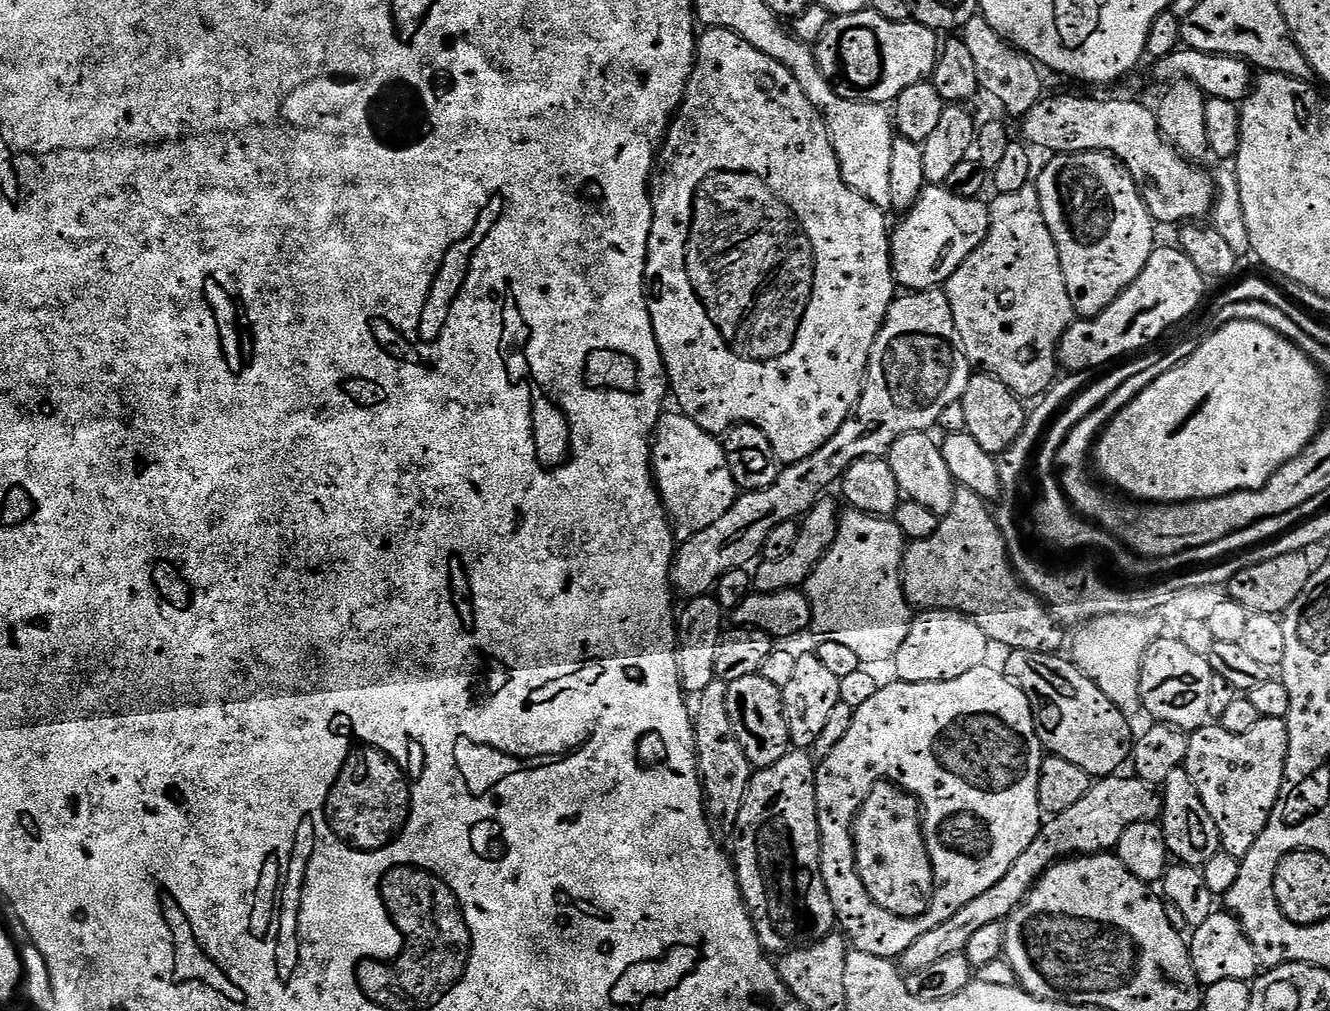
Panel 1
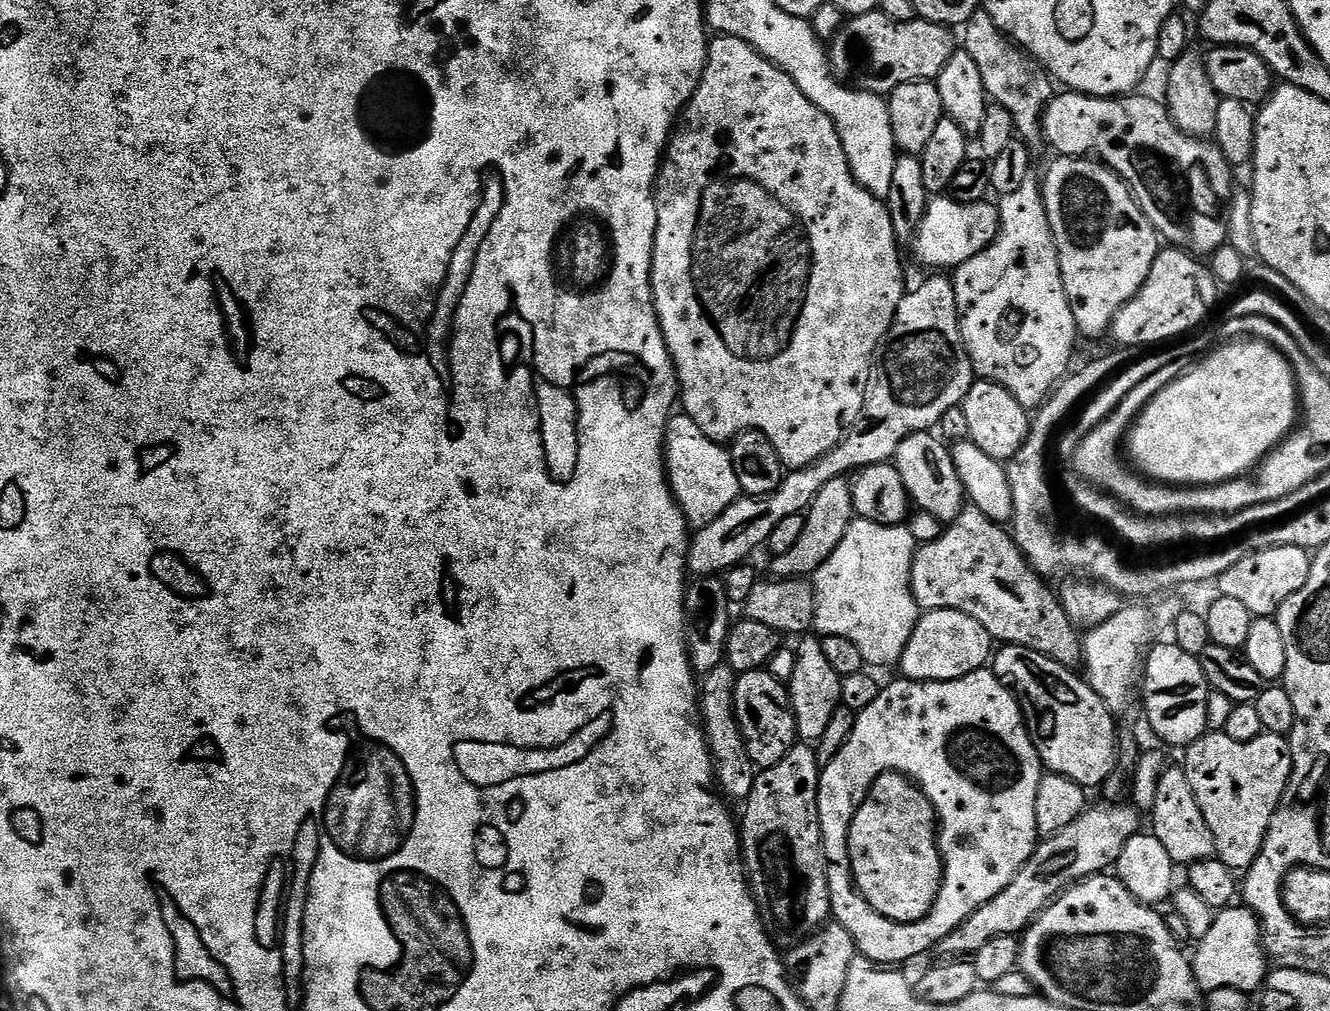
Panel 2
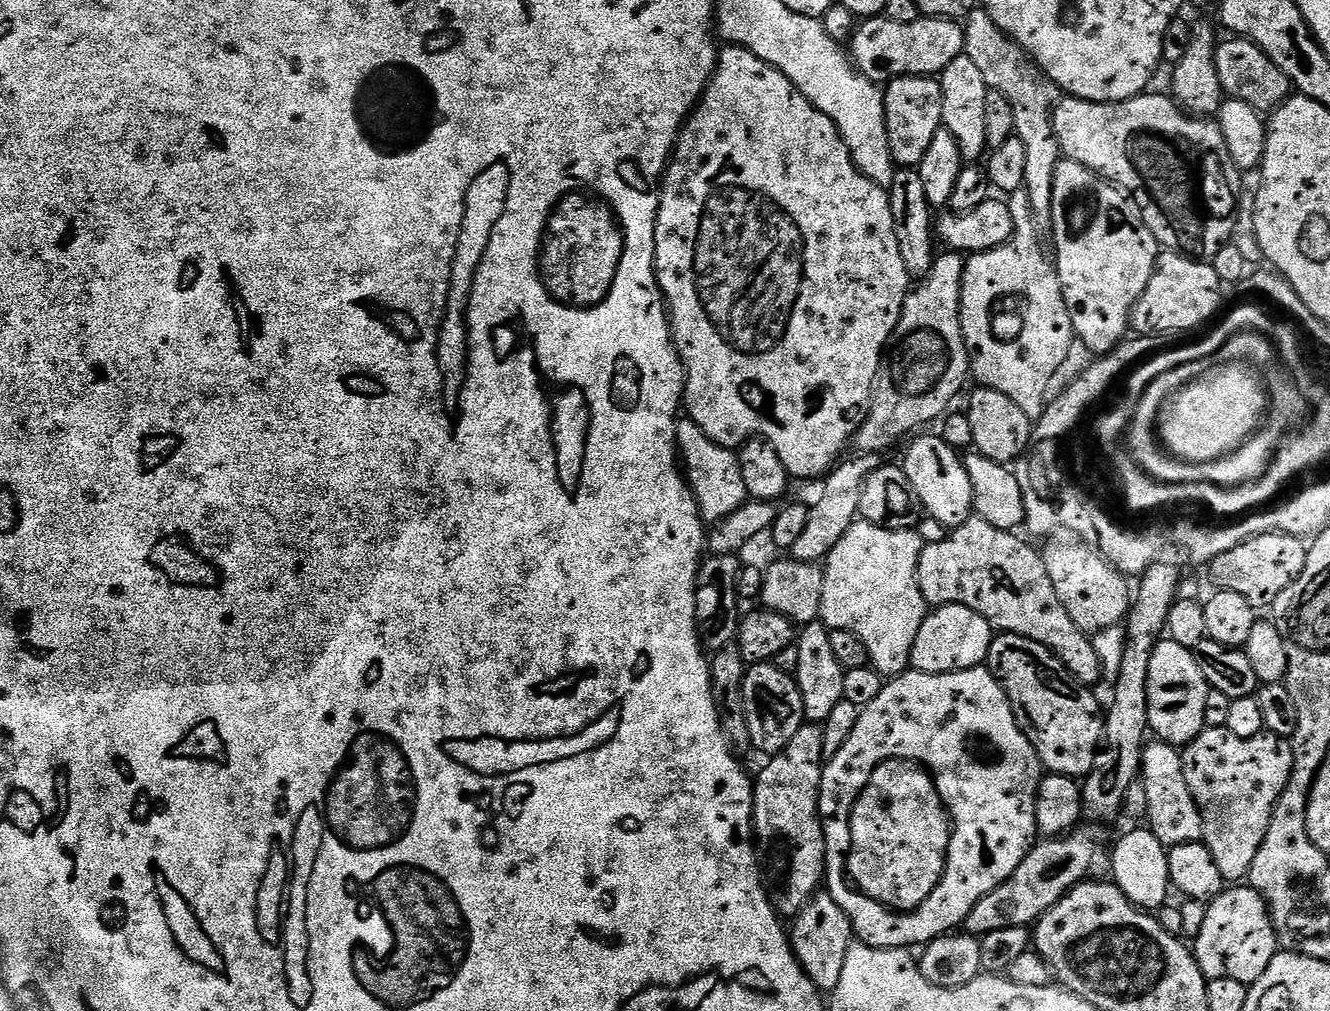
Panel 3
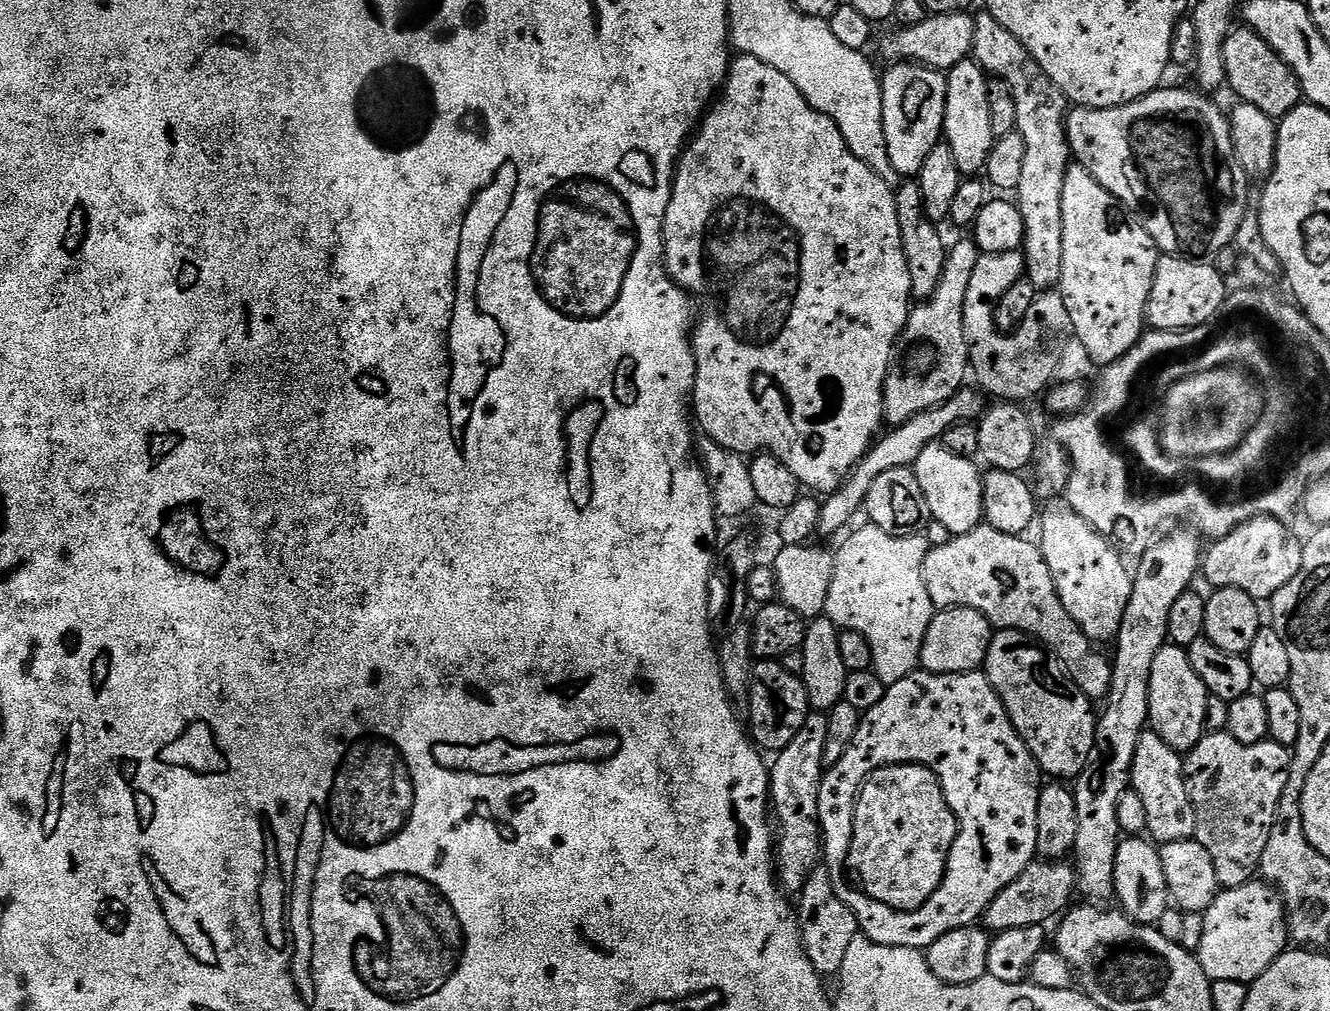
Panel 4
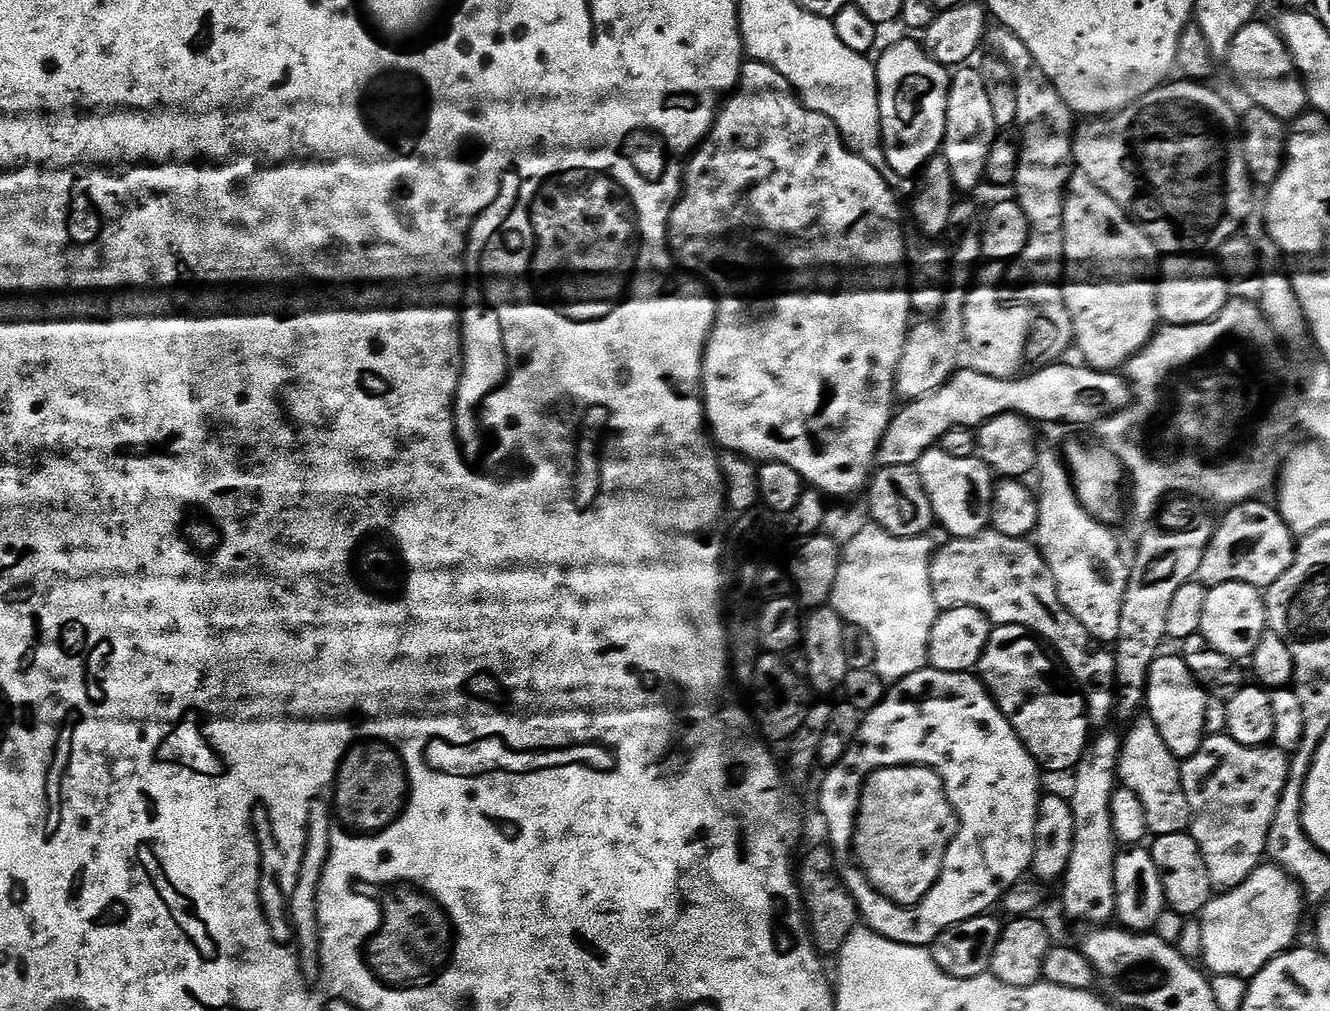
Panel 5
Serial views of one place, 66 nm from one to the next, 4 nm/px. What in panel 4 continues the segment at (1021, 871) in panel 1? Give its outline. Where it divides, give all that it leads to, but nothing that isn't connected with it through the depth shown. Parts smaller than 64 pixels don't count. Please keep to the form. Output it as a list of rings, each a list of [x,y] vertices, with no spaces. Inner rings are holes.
[[[1041,859],[1028,865],[1028,869],[1010,886],[1006,886],[990,902],[990,906],[984,912],[982,924],[989,933],[1005,932],[1006,930],[1018,930],[1018,926],[1047,925],[1051,916],[1059,917],[1073,903],[1072,892],[1077,891],[1076,870],[1071,863],[1059,860]]]

